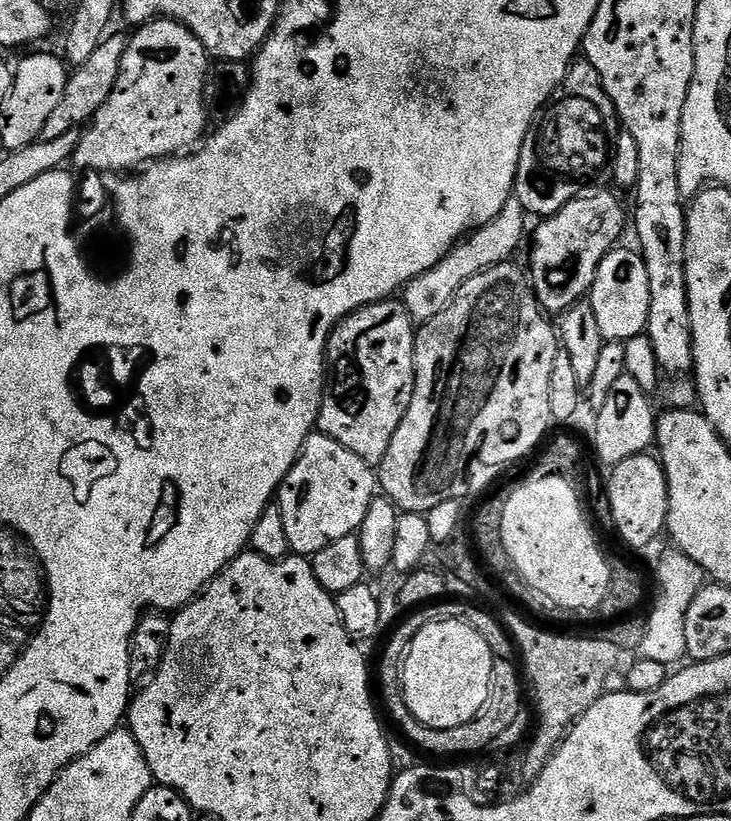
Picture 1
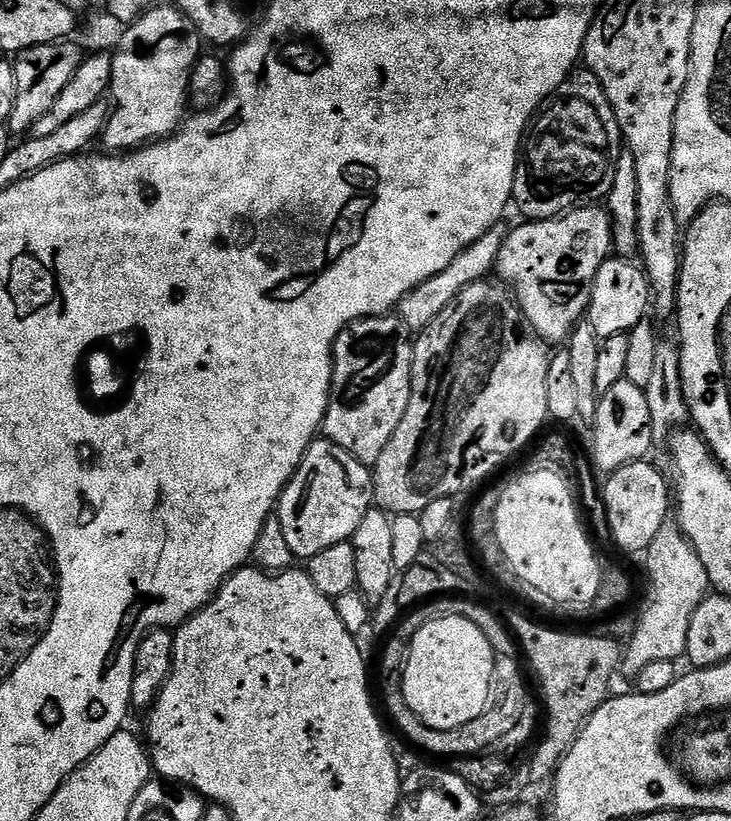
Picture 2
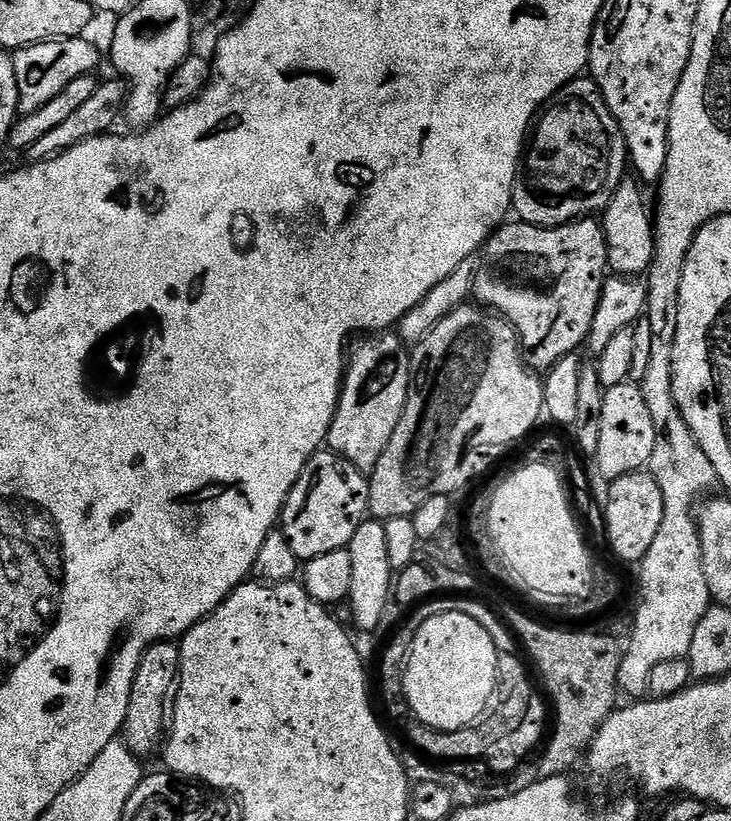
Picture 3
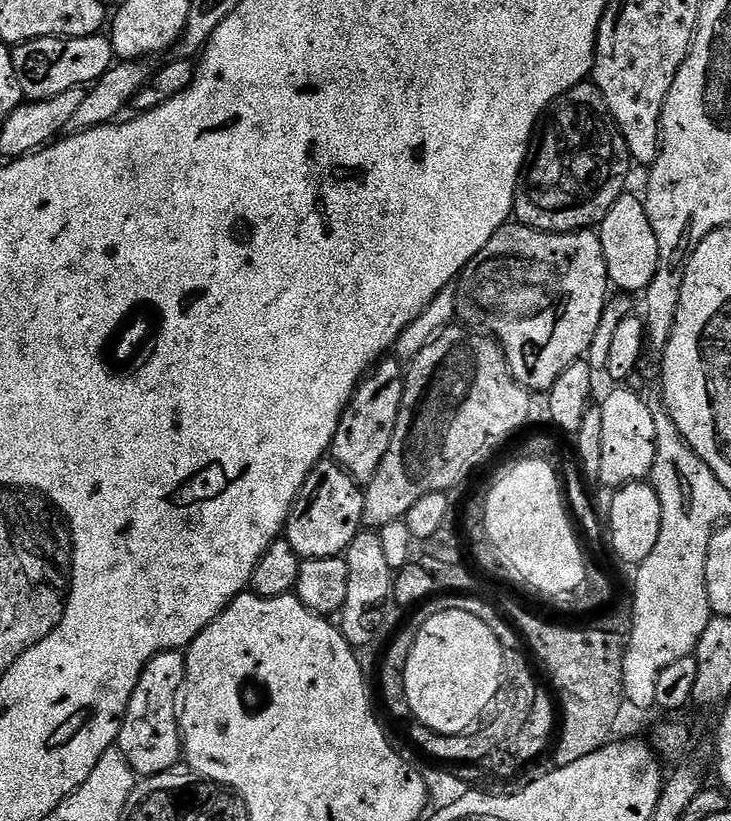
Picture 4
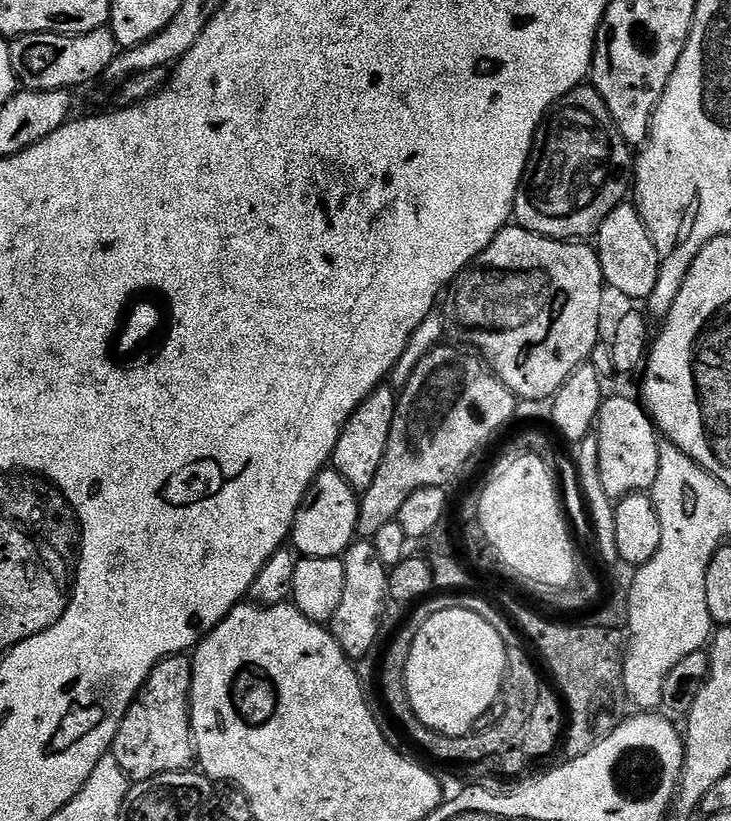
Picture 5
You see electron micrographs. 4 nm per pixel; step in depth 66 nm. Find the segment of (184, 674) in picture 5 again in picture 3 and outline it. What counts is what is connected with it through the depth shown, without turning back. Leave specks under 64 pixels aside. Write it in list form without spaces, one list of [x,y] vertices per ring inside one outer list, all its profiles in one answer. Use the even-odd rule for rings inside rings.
[[[160,640],[145,650],[130,690],[130,706],[126,710],[122,739],[128,748],[141,758],[151,752],[159,753],[170,724],[170,709],[176,699],[180,683],[180,645],[170,640]]]

